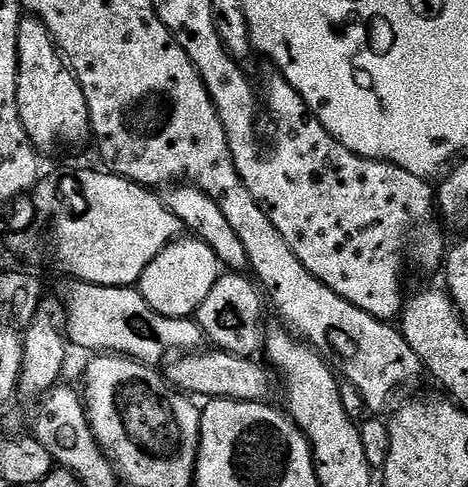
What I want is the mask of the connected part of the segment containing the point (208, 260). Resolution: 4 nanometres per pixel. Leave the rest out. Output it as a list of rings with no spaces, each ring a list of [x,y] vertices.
[[[185,235],[172,241],[143,271],[139,288],[143,299],[159,315],[164,317],[193,317],[199,303],[207,299],[211,287],[215,287],[217,278],[221,276],[223,266],[221,260],[211,251],[207,243],[197,240],[196,236]]]

